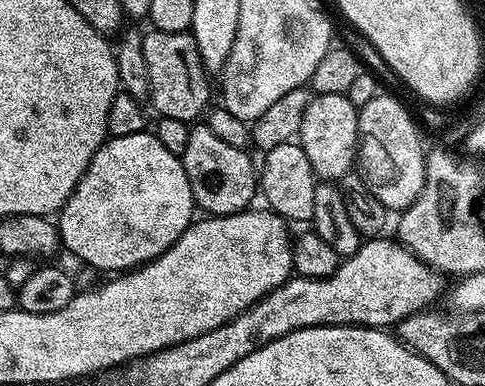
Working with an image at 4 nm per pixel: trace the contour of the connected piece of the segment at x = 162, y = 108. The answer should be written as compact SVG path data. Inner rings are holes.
M145 31L142 50L146 50L146 70L150 74L148 87L150 104L157 108L157 113L166 118L178 118L189 122L199 121L209 107L210 76L204 70L204 63L198 54L198 46L194 42L191 31Z

